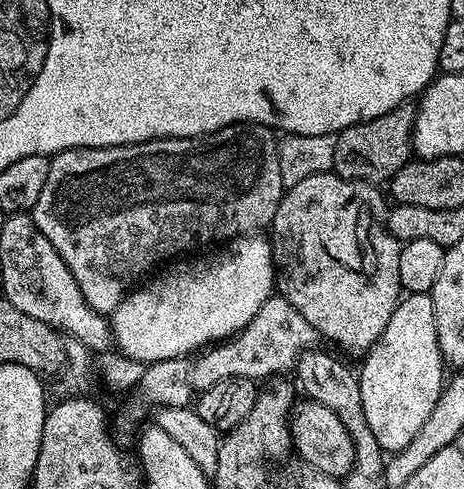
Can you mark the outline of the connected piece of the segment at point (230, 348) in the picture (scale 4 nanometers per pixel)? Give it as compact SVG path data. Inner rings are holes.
M275 293L259 308L253 320L236 335L202 350L192 360L189 369L189 383L194 392L211 389L226 377L247 377L254 381L272 380L284 376L284 371L292 372L297 366L297 358L303 352L316 348L319 343L317 330L280 293ZM197 359L197 360L196 360ZM273 375L273 376L272 376Z

